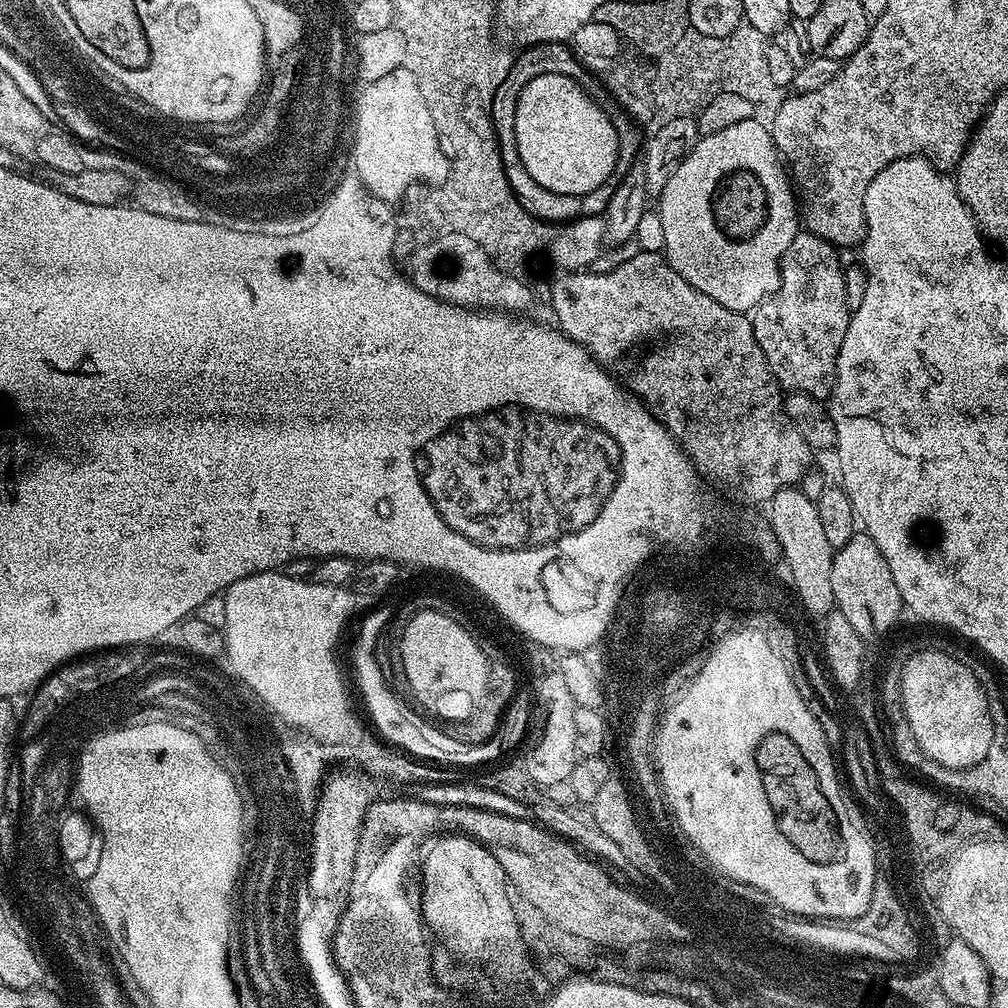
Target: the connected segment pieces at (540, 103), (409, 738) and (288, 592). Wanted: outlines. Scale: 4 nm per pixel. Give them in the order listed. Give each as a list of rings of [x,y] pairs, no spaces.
[[[546,72],[526,82],[516,103],[514,138],[518,158],[522,158],[522,166],[526,166],[526,174],[530,174],[530,178],[534,178],[538,186],[546,186],[546,190],[554,190],[554,194],[570,194],[583,198],[586,194],[598,190],[598,186],[602,186],[602,182],[610,178],[614,170],[614,162],[618,162],[618,134],[612,125],[612,117],[588,97],[584,86],[579,80]]]
[[[382,606],[378,610],[370,613],[362,622],[356,646],[354,648],[354,670],[356,680],[364,700],[364,704],[370,716],[369,721],[375,728],[377,735],[391,747],[398,749],[417,759],[428,762],[447,763],[453,767],[470,768],[476,764],[482,764],[494,760],[500,755],[508,745],[516,745],[524,736],[526,728],[530,726],[530,713],[532,704],[528,695],[515,693],[512,700],[506,707],[502,715],[502,720],[494,737],[484,744],[474,744],[463,746],[461,742],[447,741],[446,746],[438,744],[428,738],[427,734],[420,728],[419,724],[402,708],[403,701],[396,692],[388,685],[375,656],[375,647],[380,634],[389,627],[394,616],[393,607]]]
[[[273,570],[242,578],[223,593],[224,652],[230,660],[231,675],[238,675],[238,670],[250,670],[250,676],[258,676],[257,689],[264,692],[264,700],[276,708],[275,712],[288,716],[288,720],[296,720],[296,724],[304,724],[308,732],[316,732],[316,736],[324,736],[324,740],[336,740],[336,744],[340,744],[340,736],[360,736],[356,723],[361,717],[352,713],[348,692],[336,665],[336,643],[358,601],[347,590],[344,586],[316,584],[311,578],[288,576],[284,570]]]

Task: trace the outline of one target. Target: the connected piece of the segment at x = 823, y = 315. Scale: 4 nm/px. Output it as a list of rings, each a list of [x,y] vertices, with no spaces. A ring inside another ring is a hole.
[[[807,230],[797,231],[794,242],[780,259],[779,280],[774,291],[751,313],[754,338],[766,354],[766,362],[780,383],[788,392],[805,392],[817,398],[828,398],[836,384],[836,363],[842,350],[842,338],[850,319],[848,288],[844,285],[844,268],[840,265],[841,253],[829,240],[818,238]]]

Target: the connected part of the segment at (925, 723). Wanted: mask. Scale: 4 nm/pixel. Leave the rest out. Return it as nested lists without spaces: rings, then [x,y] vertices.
[[[919,651],[903,661],[900,703],[920,749],[939,766],[973,768],[992,745],[992,719],[982,685],[962,661],[945,652]]]

